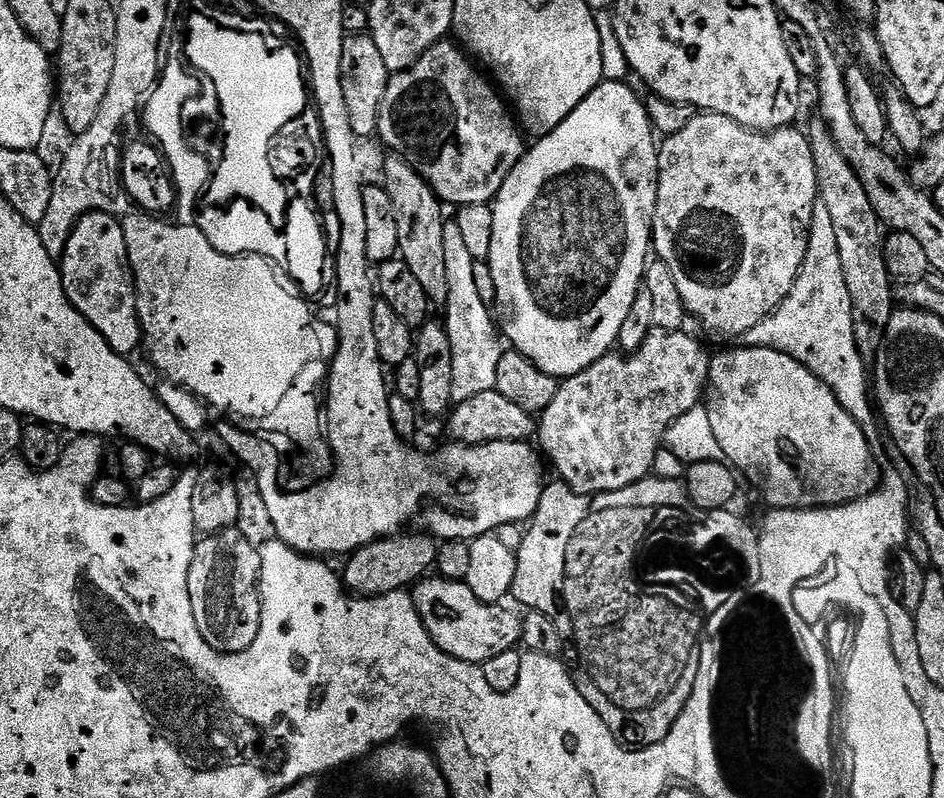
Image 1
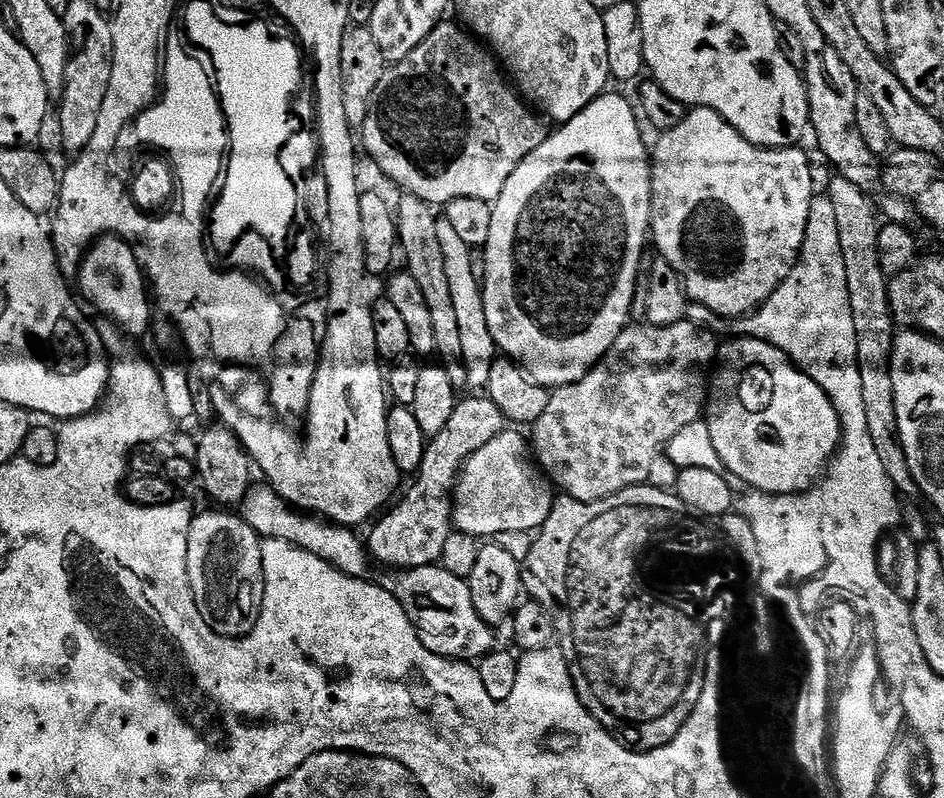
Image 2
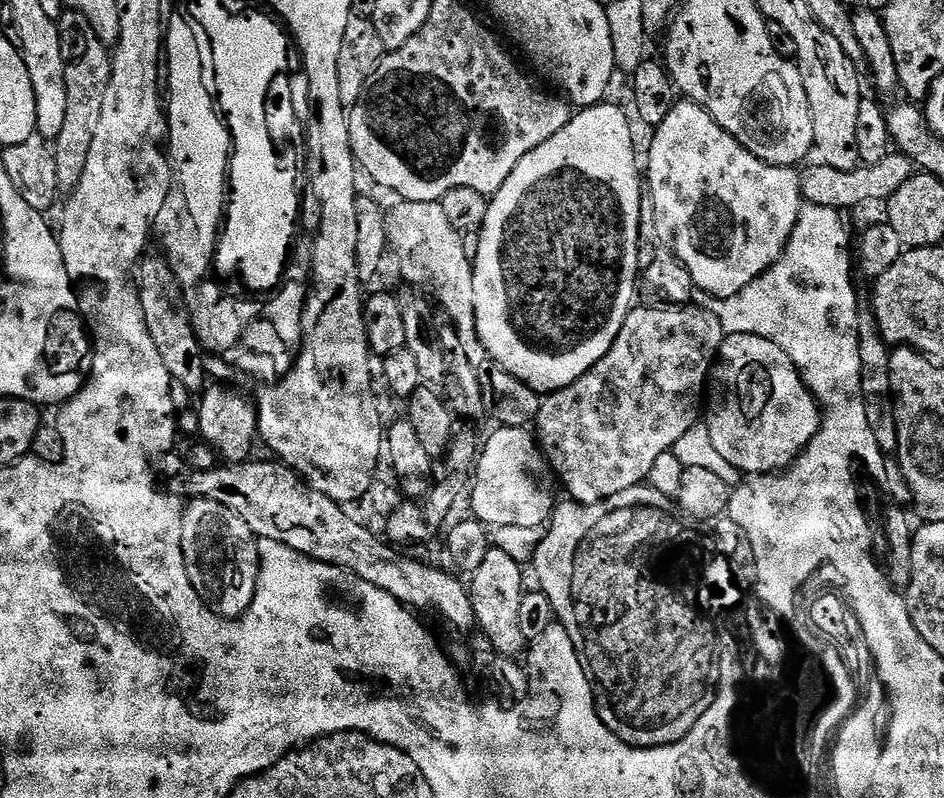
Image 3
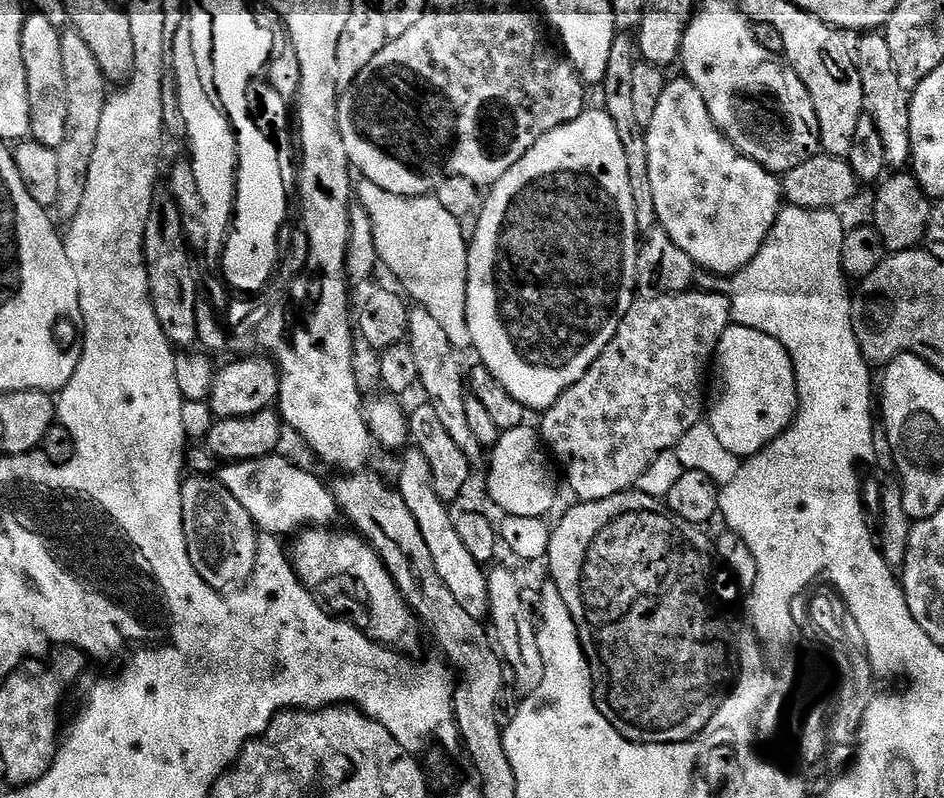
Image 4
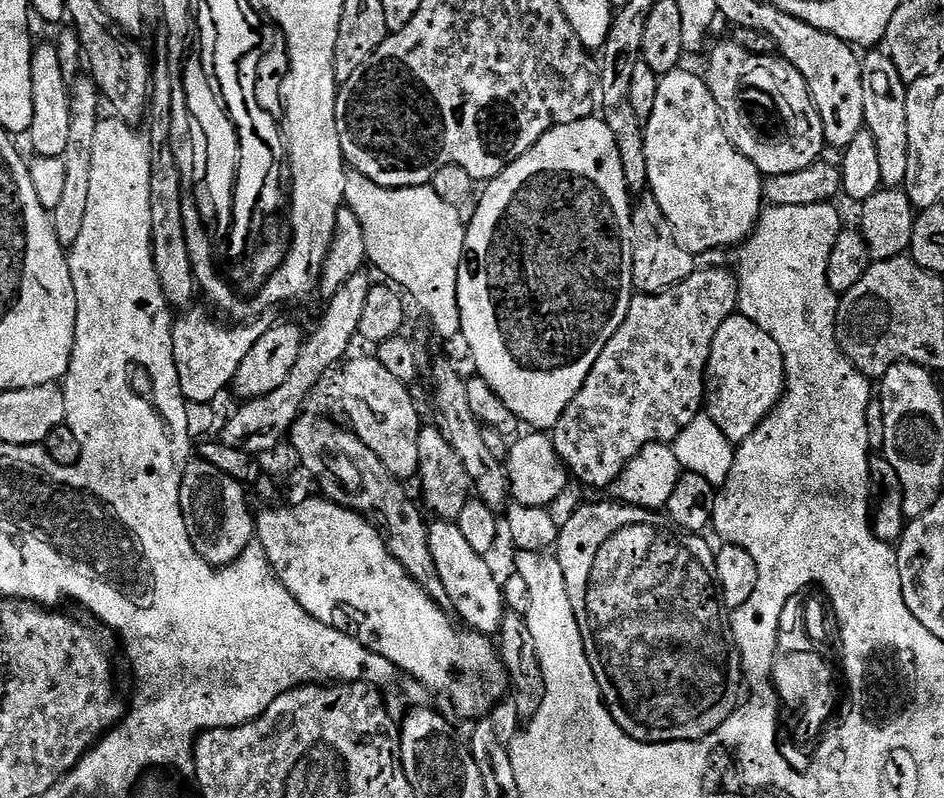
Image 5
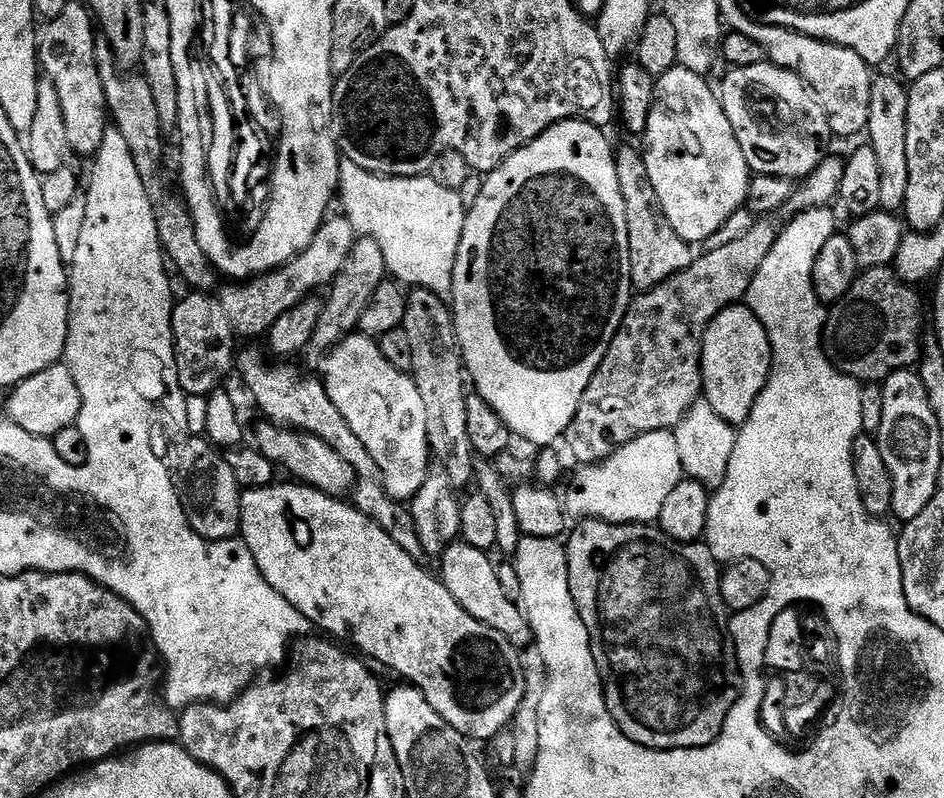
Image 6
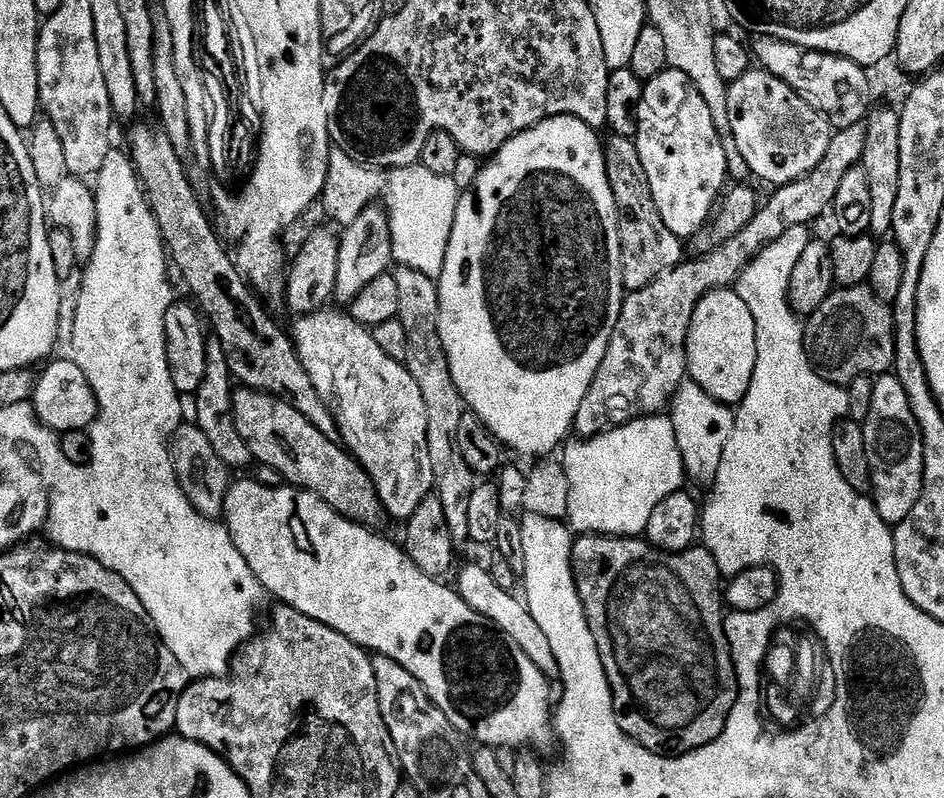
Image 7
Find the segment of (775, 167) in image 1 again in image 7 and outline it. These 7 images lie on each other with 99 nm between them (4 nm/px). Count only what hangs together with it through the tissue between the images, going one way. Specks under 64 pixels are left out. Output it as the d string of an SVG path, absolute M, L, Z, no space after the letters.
M668 68L645 83L634 139L638 158L642 158L642 166L646 166L646 178L650 178L658 214L662 214L662 222L670 226L675 236L692 238L701 232L709 223L708 215L716 199L718 204L725 191L730 152L724 149L720 136L722 132L716 127L710 106L706 106L702 94L698 94L686 74Z

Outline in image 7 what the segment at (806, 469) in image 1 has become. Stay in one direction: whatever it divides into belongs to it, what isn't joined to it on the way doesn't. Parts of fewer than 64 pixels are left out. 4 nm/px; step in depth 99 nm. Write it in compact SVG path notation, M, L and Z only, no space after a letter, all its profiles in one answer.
M715 288L698 302L688 331L688 376L719 402L739 406L750 390L758 358L754 314L732 288Z

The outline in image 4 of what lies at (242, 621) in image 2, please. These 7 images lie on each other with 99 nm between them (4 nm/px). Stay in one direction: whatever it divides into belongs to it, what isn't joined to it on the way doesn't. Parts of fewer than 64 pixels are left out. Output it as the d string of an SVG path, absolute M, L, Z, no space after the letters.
M189 475L181 486L181 500L184 533L194 570L198 570L202 579L216 592L235 593L232 592L235 588L253 579L258 567L258 529L250 514L246 514L242 502L238 502L238 498L234 498L234 494L211 475Z

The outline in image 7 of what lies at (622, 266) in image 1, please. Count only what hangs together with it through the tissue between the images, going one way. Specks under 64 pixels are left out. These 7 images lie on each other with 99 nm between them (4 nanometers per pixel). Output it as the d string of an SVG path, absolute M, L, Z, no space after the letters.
M549 116L541 124L535 124L514 138L494 153L481 167L472 188L461 195L454 226L448 243L447 267L440 275L438 287L443 293L440 297L440 337L450 362L450 374L458 394L464 399L467 411L478 414L482 422L492 431L501 445L513 448L524 456L544 458L561 447L569 439L576 423L578 406L586 398L586 390L606 358L606 346L614 334L614 326L620 321L620 311L624 305L626 289L622 278L622 242L620 241L620 219L614 202L614 190L610 190L610 178L606 174L604 146L601 137L586 122L573 116Z

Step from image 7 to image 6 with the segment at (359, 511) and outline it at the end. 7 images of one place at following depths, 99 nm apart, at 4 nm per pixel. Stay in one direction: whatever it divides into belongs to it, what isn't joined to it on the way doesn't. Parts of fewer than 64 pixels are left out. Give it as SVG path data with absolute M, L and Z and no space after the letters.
M272 422L263 423L256 428L254 444L277 469L285 468L292 475L289 477L295 478L307 487L315 488L318 492L325 492L327 496L344 498L347 497L347 492L349 495L353 491L356 475L349 464L342 462L342 458L338 458L333 448L306 432L277 426Z

